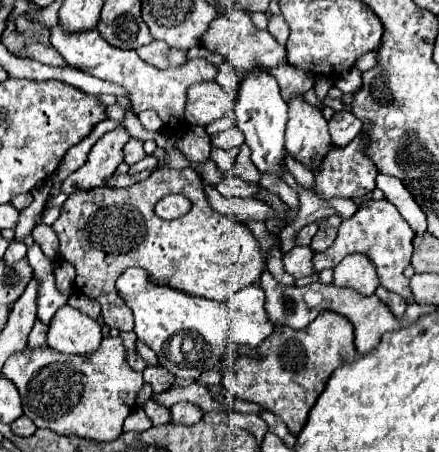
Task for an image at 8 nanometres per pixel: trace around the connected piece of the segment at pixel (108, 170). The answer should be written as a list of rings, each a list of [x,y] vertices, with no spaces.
[[[122,126],[114,128],[112,132],[106,132],[90,150],[88,162],[62,182],[60,192],[72,194],[74,190],[88,190],[94,186],[102,186],[102,180],[112,176],[118,164],[122,162],[122,148],[128,140],[130,136]]]

